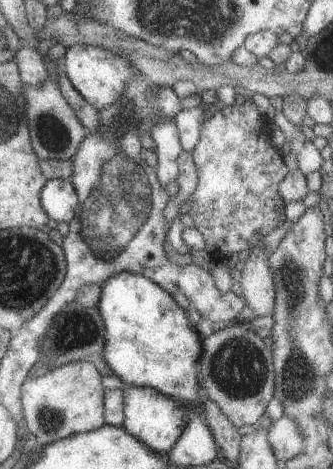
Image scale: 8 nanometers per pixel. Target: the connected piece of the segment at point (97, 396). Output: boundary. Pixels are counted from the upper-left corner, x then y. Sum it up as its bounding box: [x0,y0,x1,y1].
[22,361,107,446]

